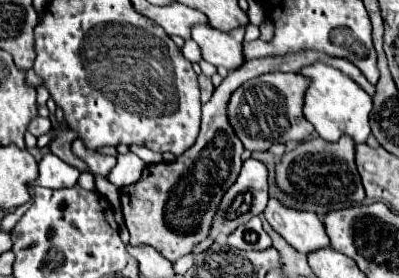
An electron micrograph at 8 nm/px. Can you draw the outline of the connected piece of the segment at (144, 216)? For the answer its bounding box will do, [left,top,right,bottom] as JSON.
[121,50,375,262]

